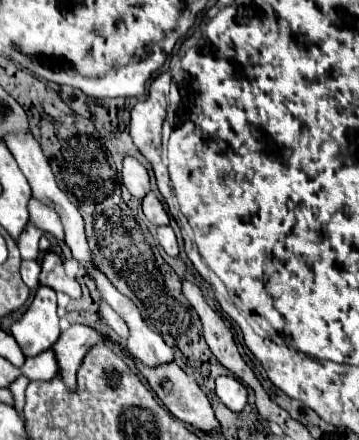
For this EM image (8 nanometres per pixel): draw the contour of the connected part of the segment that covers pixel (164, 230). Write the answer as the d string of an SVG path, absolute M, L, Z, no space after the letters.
M157 227L157 239L161 243L161 247L165 249L165 253L169 255L179 255L179 247L177 247L177 237L173 233L171 227Z

